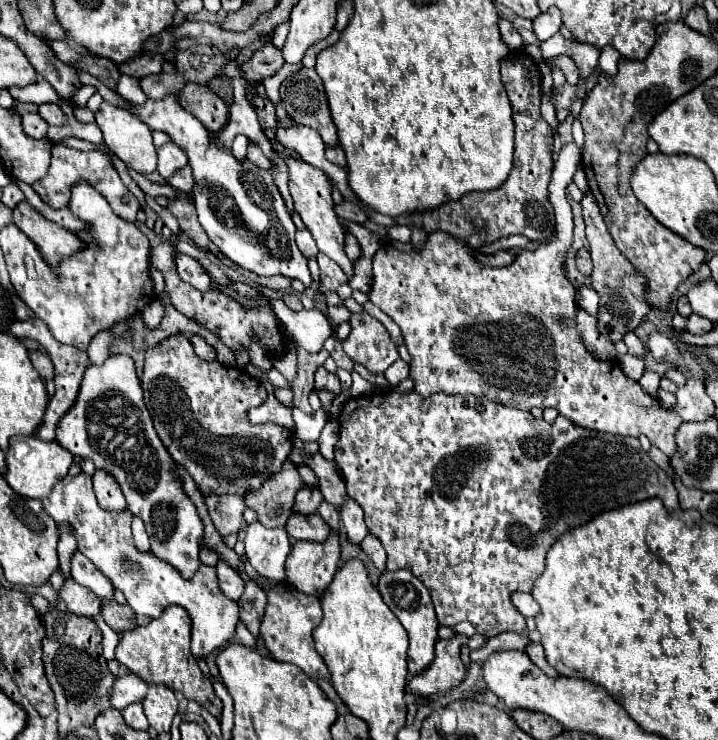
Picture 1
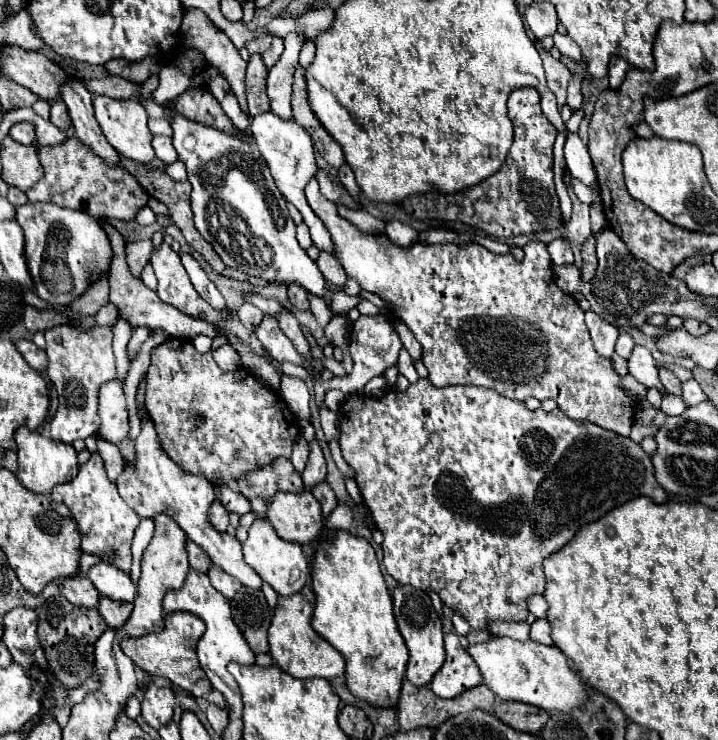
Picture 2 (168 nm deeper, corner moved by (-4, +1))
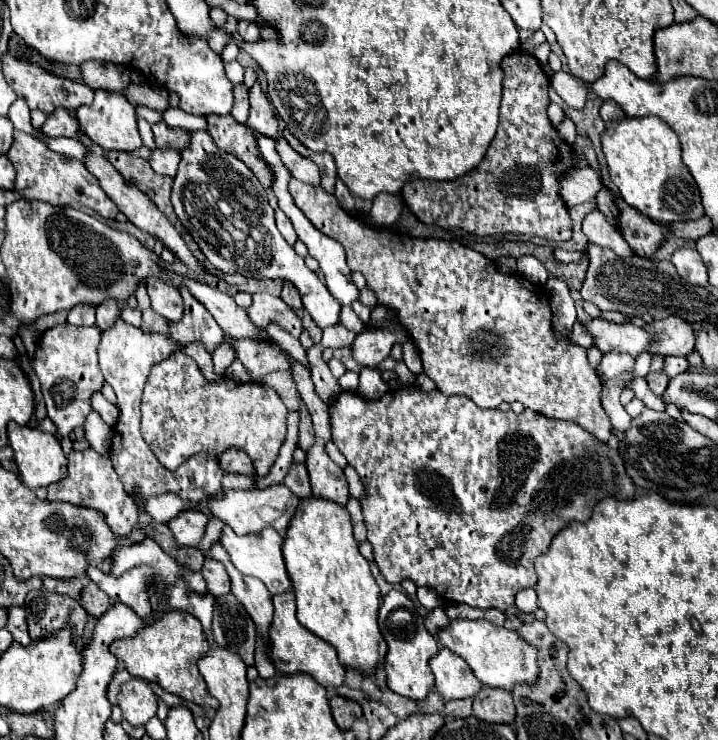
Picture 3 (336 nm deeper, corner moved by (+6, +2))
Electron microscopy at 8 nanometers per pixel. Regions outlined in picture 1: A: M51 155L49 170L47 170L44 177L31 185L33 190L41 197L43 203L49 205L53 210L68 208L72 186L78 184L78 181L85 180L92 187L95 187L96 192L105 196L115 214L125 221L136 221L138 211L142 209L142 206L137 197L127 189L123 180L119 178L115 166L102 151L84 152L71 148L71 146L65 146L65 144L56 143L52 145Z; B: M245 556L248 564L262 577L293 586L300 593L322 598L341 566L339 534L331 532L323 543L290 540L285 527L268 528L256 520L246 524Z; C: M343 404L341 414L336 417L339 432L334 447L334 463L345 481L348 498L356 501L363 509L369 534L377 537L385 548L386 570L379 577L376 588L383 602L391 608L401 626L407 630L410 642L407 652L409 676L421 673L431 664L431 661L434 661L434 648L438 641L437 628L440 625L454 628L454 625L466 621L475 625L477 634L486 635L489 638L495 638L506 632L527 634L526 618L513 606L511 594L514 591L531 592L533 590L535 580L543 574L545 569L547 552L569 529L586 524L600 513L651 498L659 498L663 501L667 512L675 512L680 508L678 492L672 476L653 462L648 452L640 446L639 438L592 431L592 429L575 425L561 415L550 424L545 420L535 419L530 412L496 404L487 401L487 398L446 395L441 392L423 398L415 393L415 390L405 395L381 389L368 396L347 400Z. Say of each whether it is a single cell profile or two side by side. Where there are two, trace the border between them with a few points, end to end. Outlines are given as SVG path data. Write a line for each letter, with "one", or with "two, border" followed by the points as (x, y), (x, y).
A: one
B: two, border (293, 541), (283, 564), (285, 582)
C: two, border (386, 570), (397, 570), (402, 567), (408, 568), (428, 591), (436, 619), (440, 624)

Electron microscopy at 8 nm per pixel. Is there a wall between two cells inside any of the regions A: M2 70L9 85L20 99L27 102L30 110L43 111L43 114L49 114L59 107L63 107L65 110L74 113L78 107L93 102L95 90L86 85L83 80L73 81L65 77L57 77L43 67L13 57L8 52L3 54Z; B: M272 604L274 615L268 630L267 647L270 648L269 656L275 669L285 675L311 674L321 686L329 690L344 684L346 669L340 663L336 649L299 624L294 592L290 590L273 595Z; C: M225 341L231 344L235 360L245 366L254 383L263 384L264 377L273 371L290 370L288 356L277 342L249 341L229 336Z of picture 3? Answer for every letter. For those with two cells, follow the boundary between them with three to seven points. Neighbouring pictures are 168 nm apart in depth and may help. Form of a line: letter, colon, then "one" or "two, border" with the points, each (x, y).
A: one
B: one
C: one

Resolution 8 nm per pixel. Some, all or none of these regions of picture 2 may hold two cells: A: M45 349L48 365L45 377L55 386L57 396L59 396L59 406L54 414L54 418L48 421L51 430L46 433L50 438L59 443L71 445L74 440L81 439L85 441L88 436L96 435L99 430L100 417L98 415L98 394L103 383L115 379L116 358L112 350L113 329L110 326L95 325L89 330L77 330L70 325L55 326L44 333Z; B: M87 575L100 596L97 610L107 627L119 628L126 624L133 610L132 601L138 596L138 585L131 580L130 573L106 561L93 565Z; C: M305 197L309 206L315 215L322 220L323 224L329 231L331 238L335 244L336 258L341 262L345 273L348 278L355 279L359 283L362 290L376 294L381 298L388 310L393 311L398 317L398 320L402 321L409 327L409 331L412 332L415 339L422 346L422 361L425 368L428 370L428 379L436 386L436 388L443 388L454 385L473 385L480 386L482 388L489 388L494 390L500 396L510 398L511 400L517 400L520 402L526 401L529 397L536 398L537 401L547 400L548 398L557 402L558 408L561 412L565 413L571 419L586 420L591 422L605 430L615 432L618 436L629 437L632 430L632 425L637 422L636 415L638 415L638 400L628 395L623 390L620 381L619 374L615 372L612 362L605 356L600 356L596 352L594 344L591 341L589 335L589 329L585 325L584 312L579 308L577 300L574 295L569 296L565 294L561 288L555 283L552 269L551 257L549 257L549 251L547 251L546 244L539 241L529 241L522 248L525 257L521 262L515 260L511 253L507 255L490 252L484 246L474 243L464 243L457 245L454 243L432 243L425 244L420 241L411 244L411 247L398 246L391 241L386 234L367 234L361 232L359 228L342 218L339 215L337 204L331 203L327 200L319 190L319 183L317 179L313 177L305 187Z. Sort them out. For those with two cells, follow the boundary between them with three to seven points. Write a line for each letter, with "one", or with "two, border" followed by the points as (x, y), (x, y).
A: one
B: two, border (102, 596), (117, 600), (131, 602)
C: one

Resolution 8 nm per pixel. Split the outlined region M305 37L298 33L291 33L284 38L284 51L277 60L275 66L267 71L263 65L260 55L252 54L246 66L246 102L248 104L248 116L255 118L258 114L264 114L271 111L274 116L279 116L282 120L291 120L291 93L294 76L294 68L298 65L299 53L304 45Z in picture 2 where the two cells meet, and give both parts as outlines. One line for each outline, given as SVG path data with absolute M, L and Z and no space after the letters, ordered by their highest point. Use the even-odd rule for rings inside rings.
M291 33L284 38L284 51L275 66L268 71L266 93L269 98L270 111L282 120L291 120L291 93L294 68L298 65L299 53L305 37Z
M252 54L246 66L246 102L248 104L248 116L255 118L258 114L270 111L269 98L266 93L267 68L263 65L260 55Z

